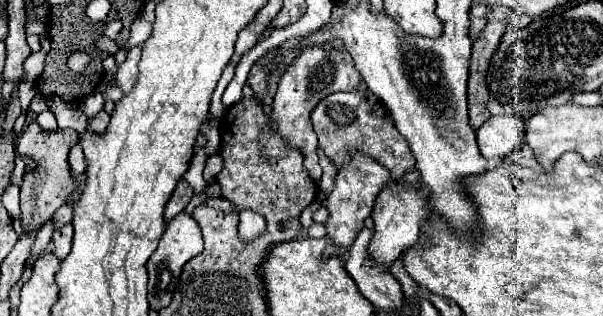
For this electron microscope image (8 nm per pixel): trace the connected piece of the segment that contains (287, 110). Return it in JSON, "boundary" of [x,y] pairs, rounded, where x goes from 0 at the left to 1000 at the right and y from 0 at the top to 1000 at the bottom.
{"boundary":[[[561,130],[537,136],[537,142],[521,142],[514,155],[504,155],[498,168],[498,180],[491,180],[491,193],[478,212],[478,225],[468,237],[468,250],[461,263],[461,288],[454,301],[451,358],[448,358],[448,402],[451,402],[451,415],[464,421],[464,434],[478,459],[484,459],[484,465],[501,478],[504,528],[511,535],[514,560],[524,579],[531,579],[534,535],[527,522],[527,491],[524,491],[527,446],[524,446],[524,421],[517,408],[514,358],[547,294],[580,288],[580,282],[590,282],[597,263],[600,263],[600,244],[587,218],[584,180],[570,161],[570,149]]]}

